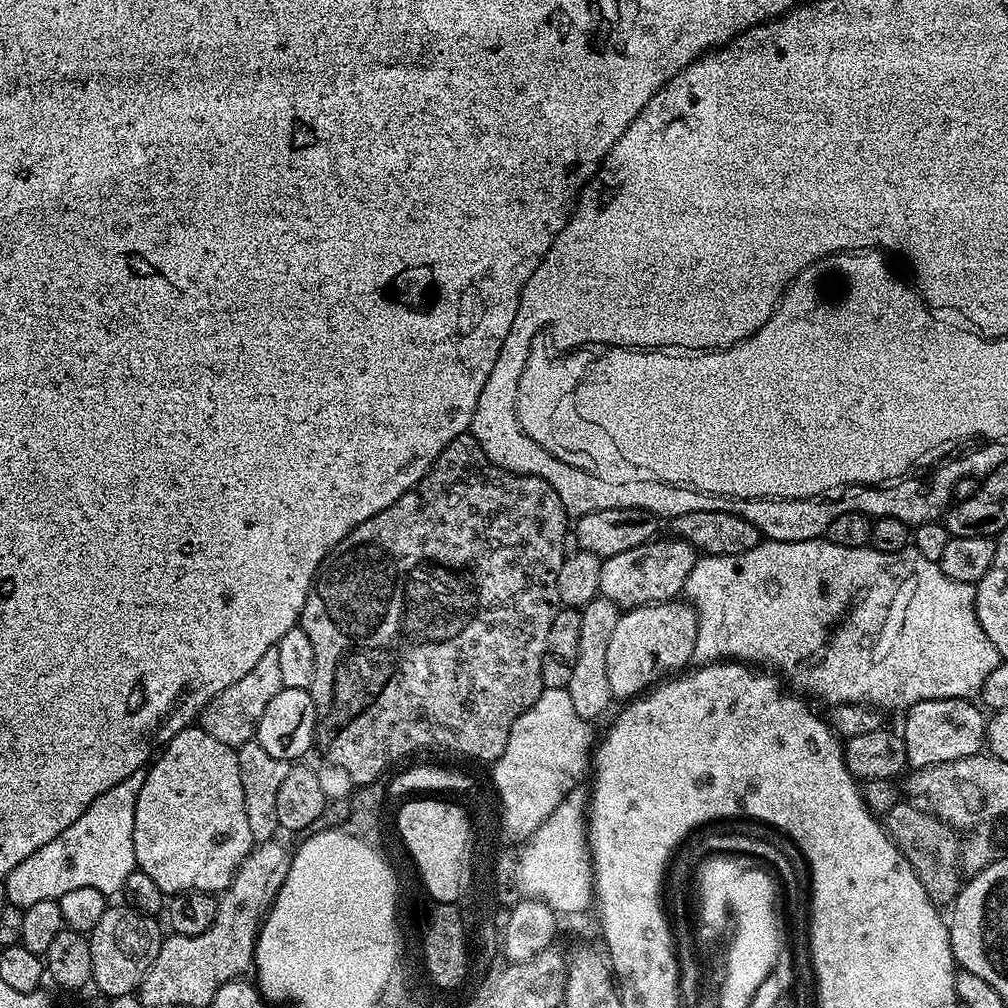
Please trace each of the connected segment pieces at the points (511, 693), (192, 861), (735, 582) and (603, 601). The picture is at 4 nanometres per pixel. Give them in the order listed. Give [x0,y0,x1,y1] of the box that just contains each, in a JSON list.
[[298,431,570,786],[134,726,254,894],[683,538,1002,710],[567,595,621,722]]

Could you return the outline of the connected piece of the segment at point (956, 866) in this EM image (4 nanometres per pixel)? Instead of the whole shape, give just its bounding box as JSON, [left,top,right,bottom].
[882,802,962,906]

